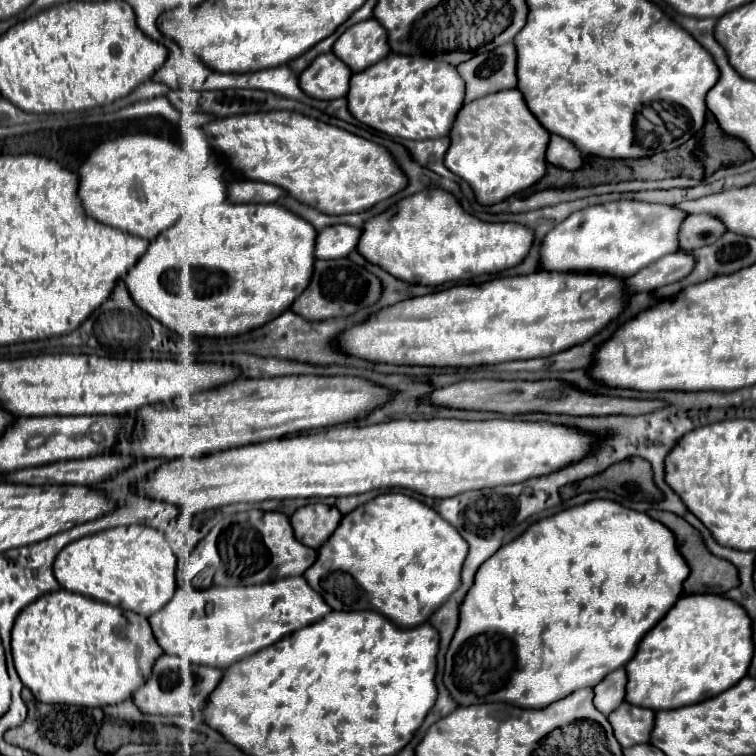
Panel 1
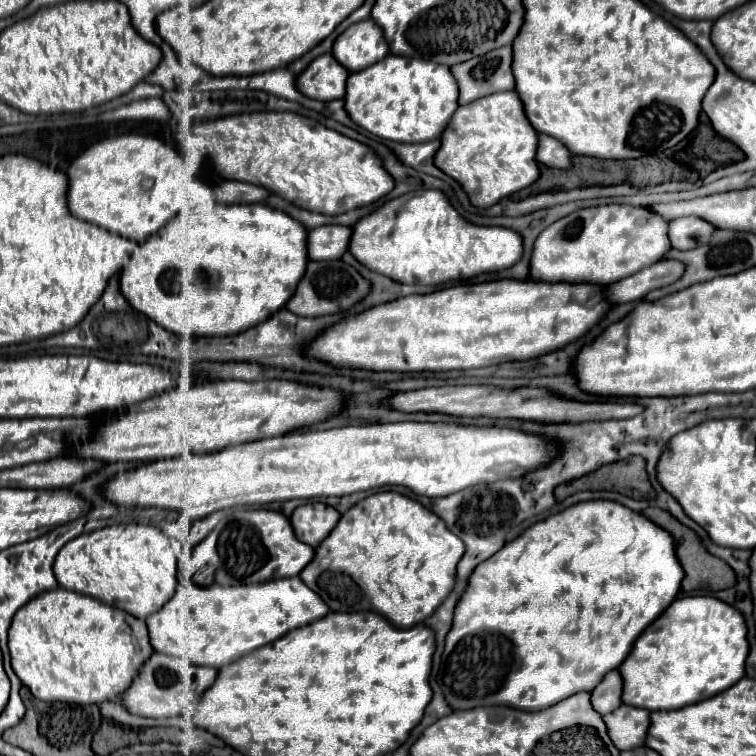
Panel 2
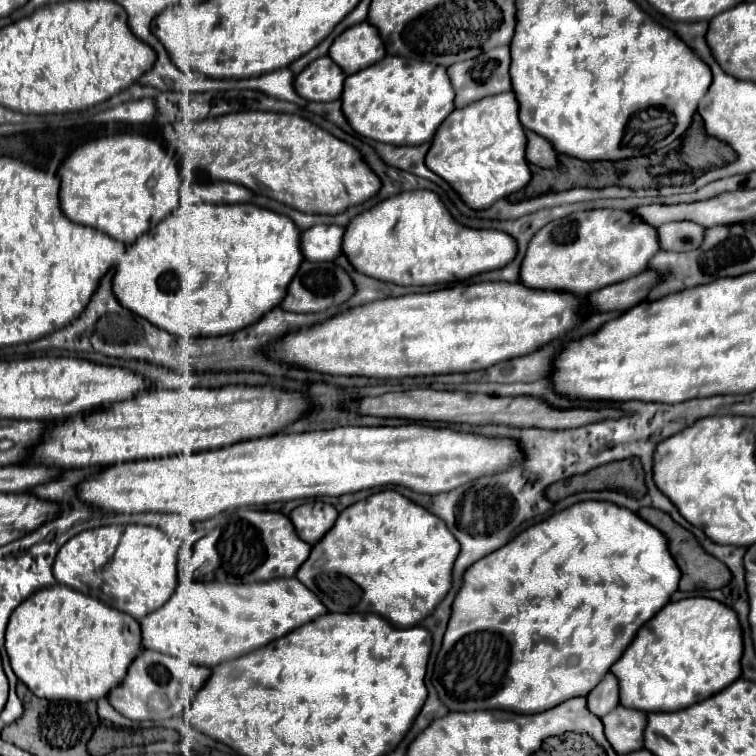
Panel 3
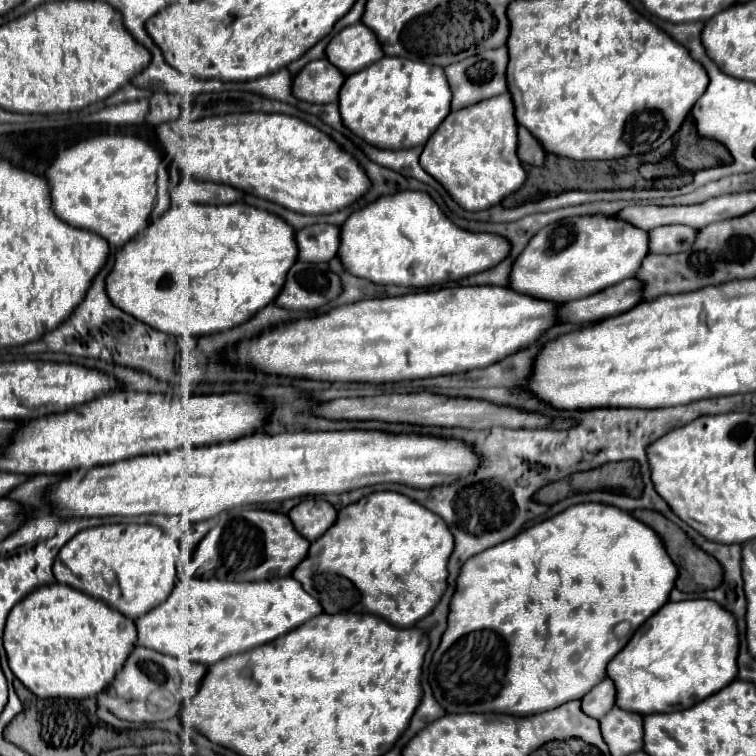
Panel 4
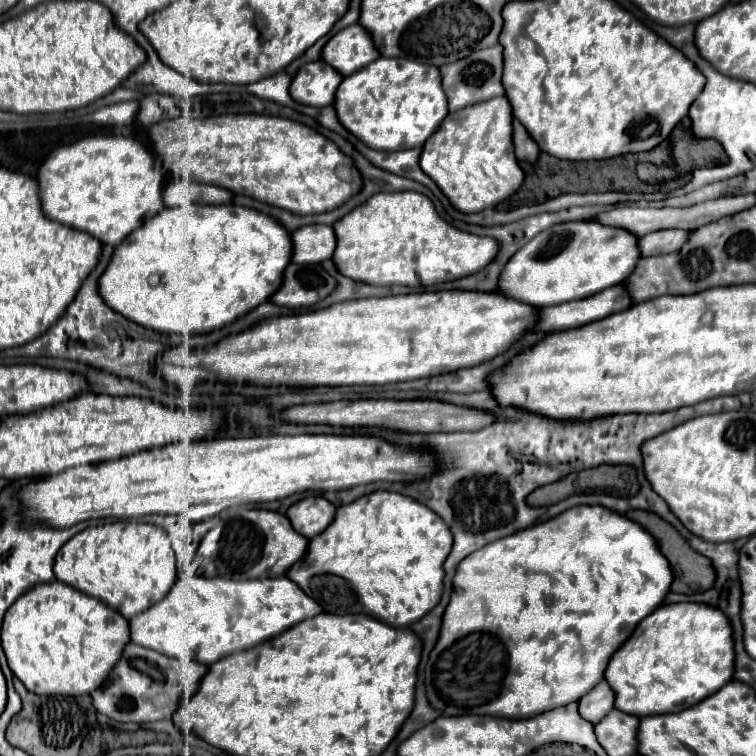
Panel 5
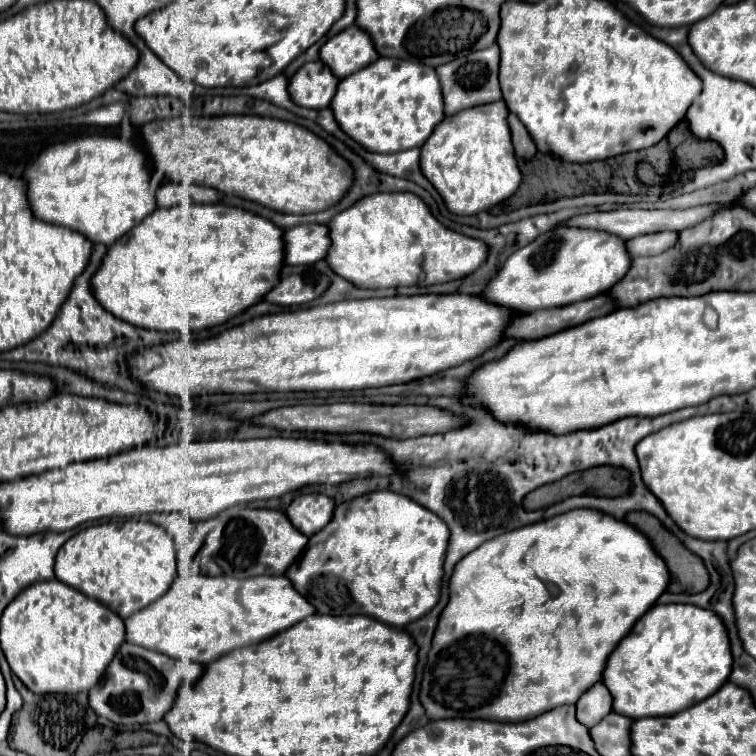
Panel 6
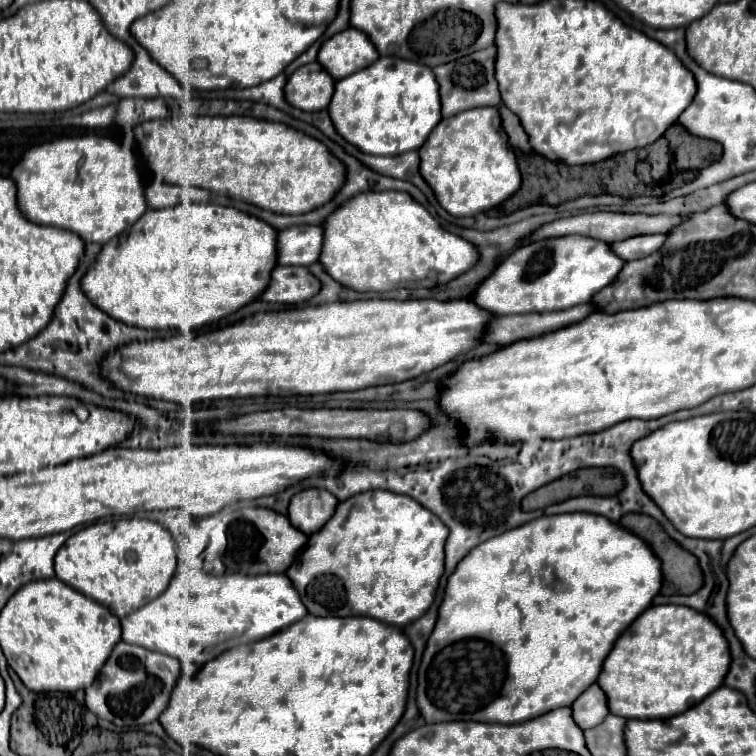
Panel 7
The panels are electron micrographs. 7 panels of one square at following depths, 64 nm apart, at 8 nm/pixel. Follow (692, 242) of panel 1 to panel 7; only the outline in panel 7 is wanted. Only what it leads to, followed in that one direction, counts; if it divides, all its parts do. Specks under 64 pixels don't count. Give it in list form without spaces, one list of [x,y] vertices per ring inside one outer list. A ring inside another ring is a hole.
[[[650,234],[650,236],[634,236],[622,242],[614,242],[610,244],[612,252],[616,252],[616,256],[620,256],[624,262],[628,260],[636,260],[636,258],[644,258],[652,252],[656,252],[662,244],[664,244],[666,236],[664,234]]]

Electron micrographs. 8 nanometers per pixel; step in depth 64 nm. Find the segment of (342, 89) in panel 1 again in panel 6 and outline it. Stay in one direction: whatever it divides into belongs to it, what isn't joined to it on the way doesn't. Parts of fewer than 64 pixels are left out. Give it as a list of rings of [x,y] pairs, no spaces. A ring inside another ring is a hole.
[[[318,60],[318,62],[306,62],[290,78],[288,92],[294,104],[300,104],[302,108],[322,110],[330,106],[336,86],[338,78],[330,72],[330,68],[324,62]]]

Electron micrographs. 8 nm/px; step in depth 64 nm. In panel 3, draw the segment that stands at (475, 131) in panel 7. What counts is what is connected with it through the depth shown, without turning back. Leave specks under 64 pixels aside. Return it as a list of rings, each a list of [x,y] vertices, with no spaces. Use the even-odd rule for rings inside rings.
[[[504,92],[454,110],[440,124],[424,160],[434,174],[452,186],[468,208],[486,210],[530,182],[524,150],[526,136],[518,120],[518,102],[514,92]]]

